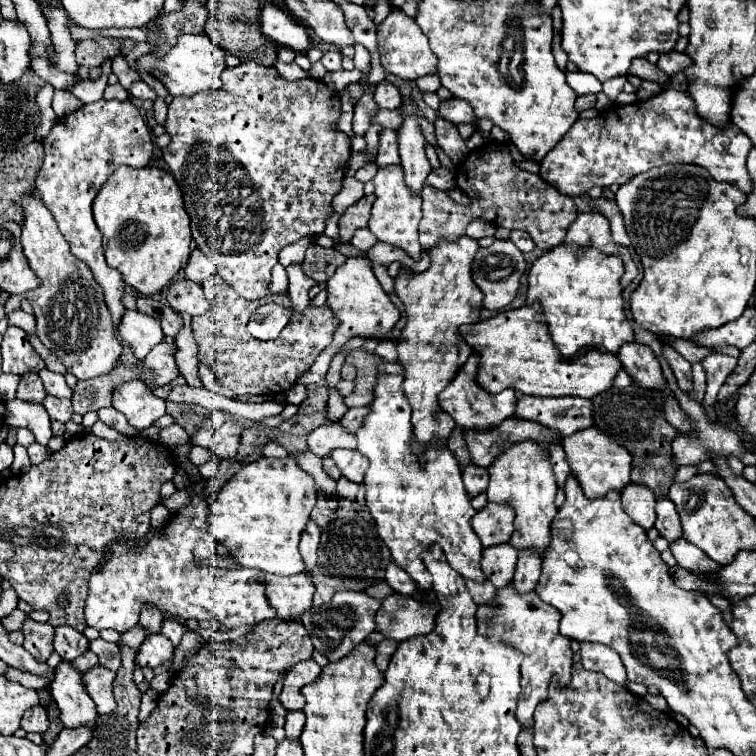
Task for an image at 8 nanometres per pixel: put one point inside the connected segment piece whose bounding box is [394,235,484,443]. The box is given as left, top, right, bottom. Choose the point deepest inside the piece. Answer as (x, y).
(438, 301)

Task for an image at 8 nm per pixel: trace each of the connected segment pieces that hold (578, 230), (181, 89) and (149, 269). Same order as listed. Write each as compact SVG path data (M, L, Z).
M580 213L578 219L570 225L564 243L602 249L606 255L618 254L624 261L624 267L636 267L630 251L612 241L610 223L600 213Z
M206 33L180 35L178 43L166 55L158 57L154 53L148 53L136 61L136 69L140 73L150 71L152 75L158 75L164 81L164 85L168 87L168 93L172 93L172 95L192 95L198 91L206 91L206 89L214 91L214 89L222 87L220 73L224 67L226 67L224 49L220 49Z
M122 165L118 167L110 179L102 185L98 191L94 203L94 221L98 229L104 235L104 255L106 263L122 273L124 283L134 287L142 295L154 295L162 287L166 287L172 277L188 263L190 257L190 243L192 243L192 233L190 233L190 217L184 211L184 201L178 183L174 177L164 169L158 167L143 167L140 169Z

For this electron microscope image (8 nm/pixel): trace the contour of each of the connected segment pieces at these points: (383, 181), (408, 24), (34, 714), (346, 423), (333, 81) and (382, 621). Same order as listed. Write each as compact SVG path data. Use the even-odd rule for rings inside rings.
M400 165L380 167L378 173L374 175L372 183L374 183L376 201L372 205L372 217L368 221L368 229L378 237L378 241L392 243L392 245L404 249L410 257L420 259L422 247L418 243L418 223L422 219L422 197L406 185L404 171Z
M392 7L388 17L378 25L378 51L384 69L402 79L418 79L426 73L436 71L436 59L428 47L426 35L418 27L418 23L398 7Z
M42 705L32 707L30 711L26 711L26 715L22 717L22 729L24 731L36 731L36 733L44 733L48 729L48 715L46 709Z
M366 407L360 409L348 409L346 415L340 419L340 425L348 431L348 433L356 433L356 429L362 423L362 415L366 415Z
M358 69L352 71L340 70L327 72L323 82L333 91L340 92L349 84L358 82L362 78L362 72Z
M394 591L382 599L382 605L374 615L374 623L376 631L386 639L404 641L432 631L434 615L430 603Z

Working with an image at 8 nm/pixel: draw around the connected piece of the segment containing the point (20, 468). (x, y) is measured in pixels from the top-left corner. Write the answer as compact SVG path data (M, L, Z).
M15 444L12 449L14 453L14 459L11 465L12 472L26 473L31 467L27 449L18 444Z

